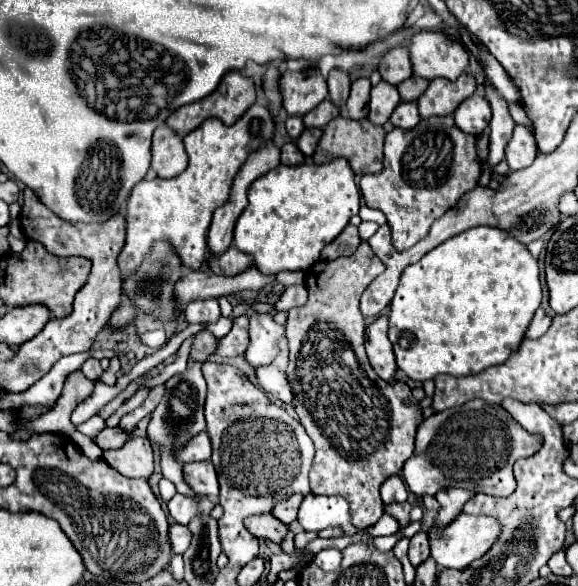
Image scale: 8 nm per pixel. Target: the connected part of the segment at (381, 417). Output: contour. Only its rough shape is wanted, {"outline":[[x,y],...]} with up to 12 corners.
{"outline":[[369,243],[305,273],[289,311],[295,411],[315,495],[363,531],[423,421],[369,365]]}

